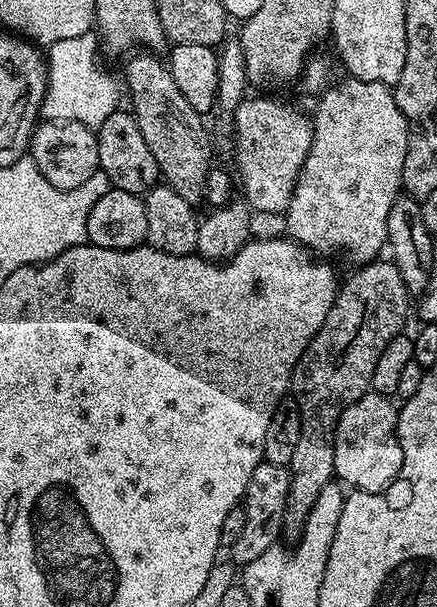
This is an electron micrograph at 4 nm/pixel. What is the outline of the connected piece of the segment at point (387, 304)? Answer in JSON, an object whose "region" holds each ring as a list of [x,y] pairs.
{"region":[[[375,259],[363,264],[350,278],[341,282],[336,299],[328,311],[328,319],[320,327],[320,331],[310,340],[304,355],[296,363],[290,375],[290,389],[294,402],[300,407],[300,443],[296,443],[296,451],[289,463],[290,486],[286,510],[282,519],[285,536],[298,537],[302,528],[307,528],[314,512],[316,499],[320,499],[320,491],[335,480],[334,471],[334,432],[338,426],[338,416],[352,403],[356,403],[366,393],[371,392],[372,371],[376,371],[376,363],[380,360],[384,347],[392,343],[403,332],[406,316],[412,313],[412,295],[406,290],[404,279],[400,279],[400,271],[393,260]]]}

